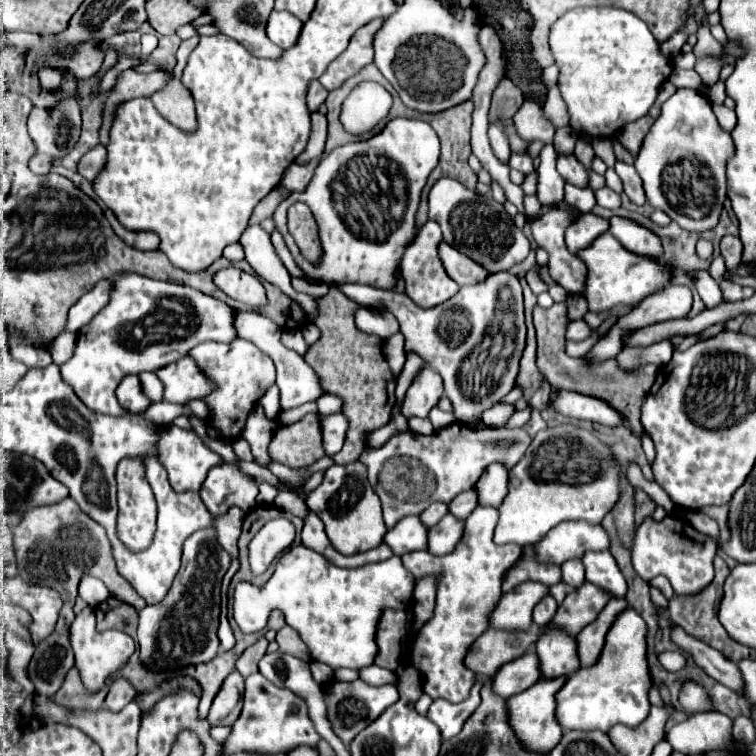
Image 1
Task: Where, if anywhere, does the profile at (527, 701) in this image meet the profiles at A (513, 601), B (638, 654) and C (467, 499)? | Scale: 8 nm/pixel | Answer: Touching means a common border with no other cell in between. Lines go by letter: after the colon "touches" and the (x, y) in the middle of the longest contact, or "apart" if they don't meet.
A: apart
B: touches (555, 705)
C: apart

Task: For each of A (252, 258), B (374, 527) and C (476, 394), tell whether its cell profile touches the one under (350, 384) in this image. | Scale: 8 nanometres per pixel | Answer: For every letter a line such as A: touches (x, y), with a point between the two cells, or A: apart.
A: touches (315, 306)
B: touches (346, 463)
C: touches (348, 297)

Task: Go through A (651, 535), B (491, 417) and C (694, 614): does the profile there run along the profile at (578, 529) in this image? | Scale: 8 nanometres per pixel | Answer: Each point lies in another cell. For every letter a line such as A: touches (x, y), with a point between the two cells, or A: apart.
A: apart
B: apart
C: apart

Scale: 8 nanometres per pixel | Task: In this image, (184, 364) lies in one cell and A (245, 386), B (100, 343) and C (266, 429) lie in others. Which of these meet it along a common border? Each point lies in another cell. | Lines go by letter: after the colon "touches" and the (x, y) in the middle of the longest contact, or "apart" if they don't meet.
A: touches (203, 373)
B: touches (171, 362)
C: apart

